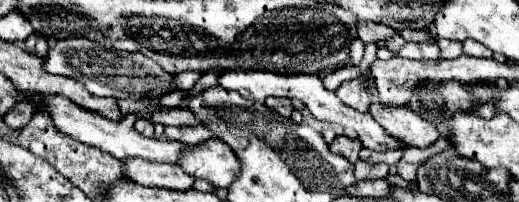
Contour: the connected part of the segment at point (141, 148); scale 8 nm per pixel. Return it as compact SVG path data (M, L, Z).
M19 91L19 99L23 97L29 97L37 103L37 109L41 109L41 103L47 101L47 111L49 115L53 115L53 123L59 131L71 135L73 139L81 141L81 143L87 143L91 147L97 147L101 151L107 151L111 153L115 159L127 159L127 157L141 157L141 159L147 159L151 163L169 163L169 165L179 165L179 155L181 151L185 149L183 143L179 141L159 141L159 139L153 139L153 137L143 137L139 133L133 131L133 123L136 118L140 118L135 113L129 113L127 117L123 117L121 121L109 121L93 111L87 111L83 107L77 107L75 103L71 103L69 99L65 97L59 97L59 95L35 95L35 93L23 93Z

